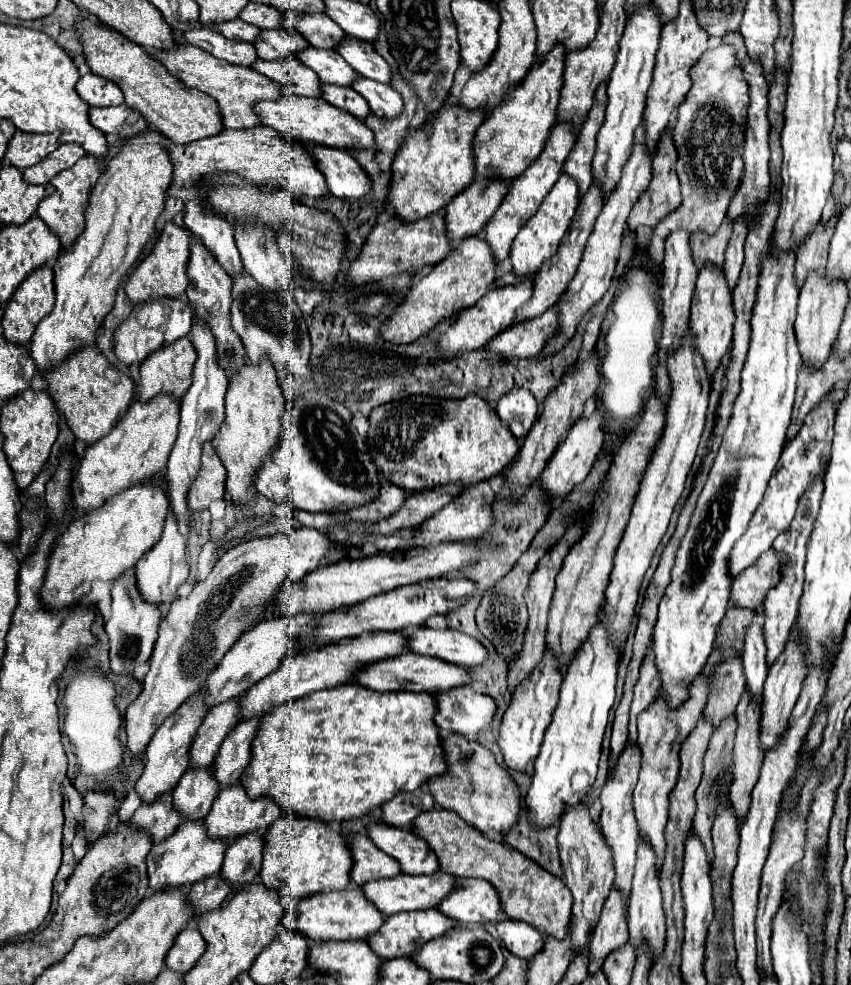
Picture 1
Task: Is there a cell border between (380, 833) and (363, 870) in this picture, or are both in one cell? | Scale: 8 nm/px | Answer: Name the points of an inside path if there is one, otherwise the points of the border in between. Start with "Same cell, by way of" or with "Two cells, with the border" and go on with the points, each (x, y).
Two cells, with the border (368, 828), (369, 837), (374, 841), (374, 844), (399, 862), (402, 873)

